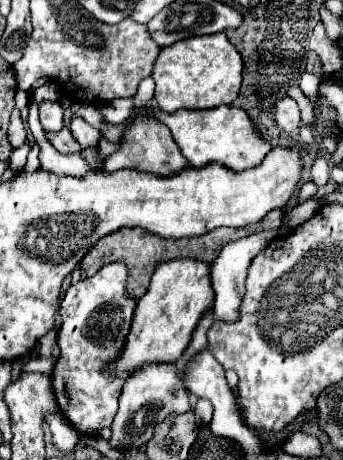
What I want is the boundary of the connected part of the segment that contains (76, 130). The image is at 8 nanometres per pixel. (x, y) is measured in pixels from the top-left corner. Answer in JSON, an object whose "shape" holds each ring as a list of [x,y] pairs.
{"shape":[[[73,117],[73,123],[71,123],[71,133],[73,133],[73,137],[79,141],[81,149],[97,147],[97,145],[99,145],[99,139],[101,139],[99,129],[91,127],[91,125],[89,125],[85,119],[81,119],[81,117]]]}

